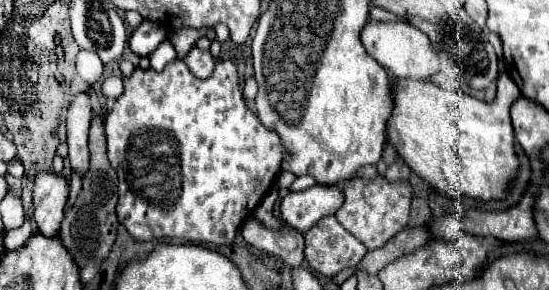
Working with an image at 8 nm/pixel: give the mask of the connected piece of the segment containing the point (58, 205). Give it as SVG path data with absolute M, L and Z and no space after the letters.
M56 173L36 175L34 185L34 221L44 237L56 237L64 219L64 205L68 199L68 183Z

